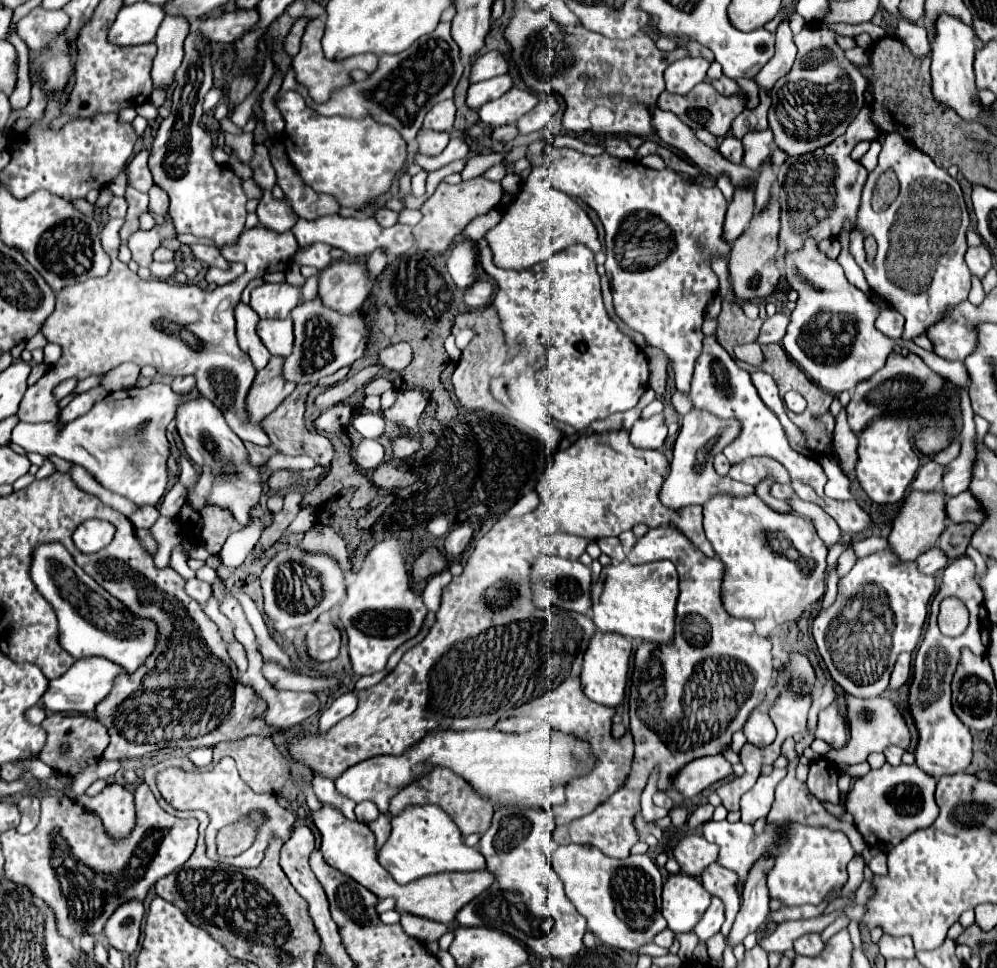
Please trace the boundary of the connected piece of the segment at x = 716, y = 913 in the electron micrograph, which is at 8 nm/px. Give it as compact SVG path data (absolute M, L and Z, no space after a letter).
M713 897L709 909L705 911L705 917L695 925L693 933L695 933L701 941L707 941L707 939L711 939L715 933L719 933L723 921L725 921L725 905L723 905L721 899Z

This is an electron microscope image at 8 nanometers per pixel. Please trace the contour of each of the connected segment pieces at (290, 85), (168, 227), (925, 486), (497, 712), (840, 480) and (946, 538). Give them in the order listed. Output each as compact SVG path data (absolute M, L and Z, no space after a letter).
M439 23L431 35L423 35L407 51L397 55L381 55L377 71L373 71L367 81L361 81L361 83L353 81L351 85L335 91L333 97L323 105L313 103L307 89L295 83L291 69L285 75L283 85L275 99L279 99L287 91L297 91L306 98L306 104L311 105L311 109L317 111L319 115L331 115L331 117L341 115L341 117L353 117L353 119L373 117L377 123L397 129L397 133L401 133L405 143L409 143L409 139L413 141L415 132L421 129L429 107L433 107L435 103L443 99L451 99L463 75L459 49L457 49L457 43L451 39L449 29L451 29L451 23Z
M167 217L165 225L157 225L151 231L137 231L135 235L131 235L127 245L133 253L133 261L137 261L139 267L149 267L149 263L153 261L151 253L159 247L161 239L173 237L173 233L175 233L175 227L173 227L171 219Z
M927 461L919 471L915 481L911 483L911 489L919 489L919 491L933 491L941 487L941 477L943 477L945 467L935 463L935 461Z
M609 431L577 439L569 449L555 453L553 465L547 469L545 475L537 485L539 507L535 511L531 511L525 517L501 517L491 527L491 531L477 541L477 547L471 553L463 573L459 577L453 577L453 581L443 589L437 621L427 633L427 637L419 645L409 649L395 667L395 671L391 671L381 683L365 691L357 691L357 711L341 719L327 735L301 733L299 737L293 737L289 741L293 757L305 761L311 769L319 771L321 775L337 779L345 769L357 765L357 761L365 761L373 755L405 753L431 731L491 729L501 719L527 715L537 721L549 723L551 727L557 727L563 733L573 733L573 737L589 741L593 753L597 753L597 765L593 765L589 773L573 777L573 781L565 785L567 801L551 809L557 825L565 825L577 817L591 813L599 803L603 803L611 793L619 789L619 785L627 779L631 769L633 738L631 733L629 737L629 731L620 739L611 737L615 711L589 701L589 697L581 693L579 677L583 655L589 647L593 633L597 631L593 619L557 607L545 611L533 605L529 569L533 567L534 559L541 554L539 541L547 535L557 533L569 533L597 541L601 537L617 537L639 523L645 523L649 527L675 525L701 553L705 553L705 557L715 557L715 553L703 531L701 505L689 505L675 511L661 503L661 485L669 475L667 457L661 451L635 449L629 443L627 431Z
M819 455L819 463L825 469L827 475L827 485L825 485L825 495L835 499L835 501L851 501L853 493L851 493L851 481L847 479L847 475L839 469L837 463L833 463L829 457Z
M947 523L947 529L939 537L939 545L949 555L949 559L965 555L973 529L977 529L977 525L973 523Z

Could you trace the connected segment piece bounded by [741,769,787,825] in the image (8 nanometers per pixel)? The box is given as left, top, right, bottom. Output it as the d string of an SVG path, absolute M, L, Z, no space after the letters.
M775 769L771 775L759 775L757 783L741 797L741 821L753 825L757 819L767 817L773 805L775 785L785 777L787 769Z

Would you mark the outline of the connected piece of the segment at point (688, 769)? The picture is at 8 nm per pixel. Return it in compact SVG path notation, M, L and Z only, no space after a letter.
M723 755L715 757L701 757L697 761L691 761L677 773L675 777L675 789L683 793L685 799L699 795L703 789L711 787L717 781L723 781L733 775L731 763Z

